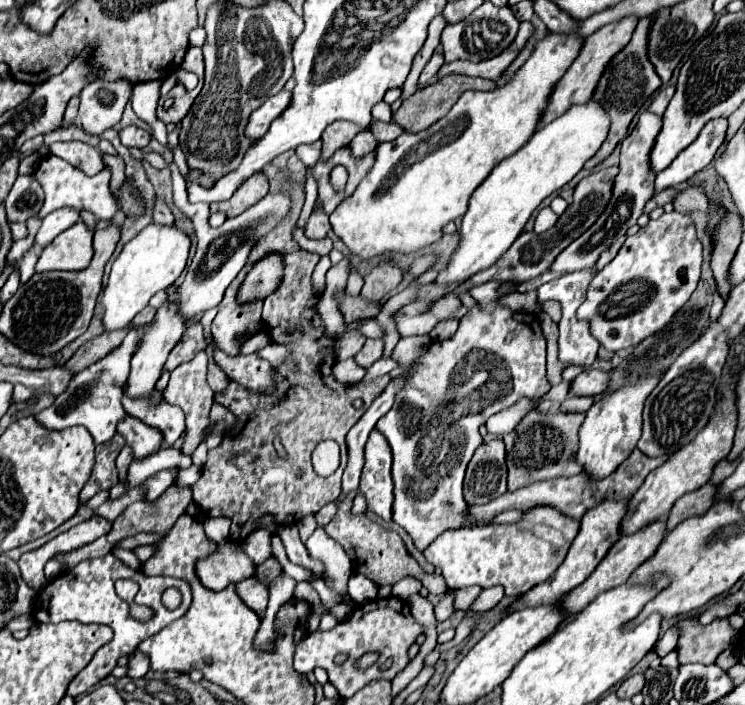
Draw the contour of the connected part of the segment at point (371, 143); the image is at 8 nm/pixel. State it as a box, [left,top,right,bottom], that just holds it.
[350,130,377,156]

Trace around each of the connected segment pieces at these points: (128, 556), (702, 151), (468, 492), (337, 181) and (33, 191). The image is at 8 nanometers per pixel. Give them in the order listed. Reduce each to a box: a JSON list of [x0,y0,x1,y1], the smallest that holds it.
[[113,550,143,570],[655,118,727,194],[463,440,507,504],[331,166,347,192],[5,174,43,222]]

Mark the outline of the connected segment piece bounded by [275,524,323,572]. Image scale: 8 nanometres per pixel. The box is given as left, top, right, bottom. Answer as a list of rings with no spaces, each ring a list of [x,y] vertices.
[[[281,524],[281,526],[277,526],[275,532],[281,536],[283,546],[285,546],[285,550],[287,550],[287,556],[289,556],[289,560],[291,560],[293,564],[299,564],[299,566],[303,566],[303,568],[309,568],[309,570],[313,570],[313,572],[323,572],[321,562],[309,558],[307,548],[305,548],[305,544],[303,544],[301,538],[299,538],[297,526],[285,526],[285,524]]]

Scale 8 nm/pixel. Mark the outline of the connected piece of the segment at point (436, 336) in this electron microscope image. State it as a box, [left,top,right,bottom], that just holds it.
[431,318,459,340]

